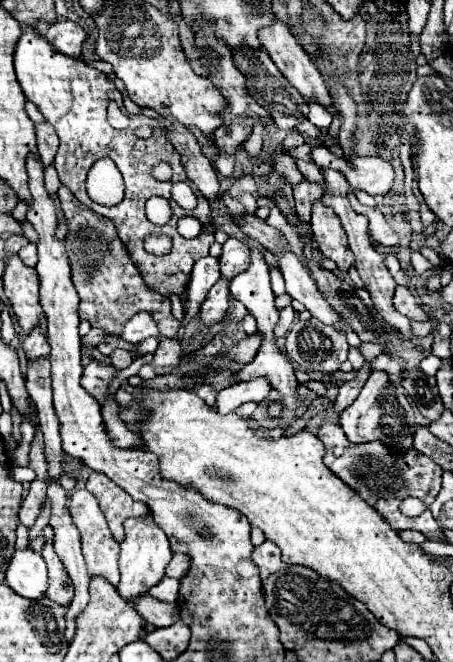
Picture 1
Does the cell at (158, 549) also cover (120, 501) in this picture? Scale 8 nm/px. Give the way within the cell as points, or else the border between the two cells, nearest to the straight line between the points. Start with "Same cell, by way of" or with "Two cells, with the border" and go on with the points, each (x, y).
Two cells, with the border (120, 544), (125, 539), (124, 523), (129, 518), (141, 519), (146, 518), (147, 516), (151, 516)

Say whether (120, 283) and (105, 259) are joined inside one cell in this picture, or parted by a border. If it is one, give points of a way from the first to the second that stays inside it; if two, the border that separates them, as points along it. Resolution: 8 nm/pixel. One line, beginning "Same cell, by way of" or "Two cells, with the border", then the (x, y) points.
Same cell, by way of (113, 270)

